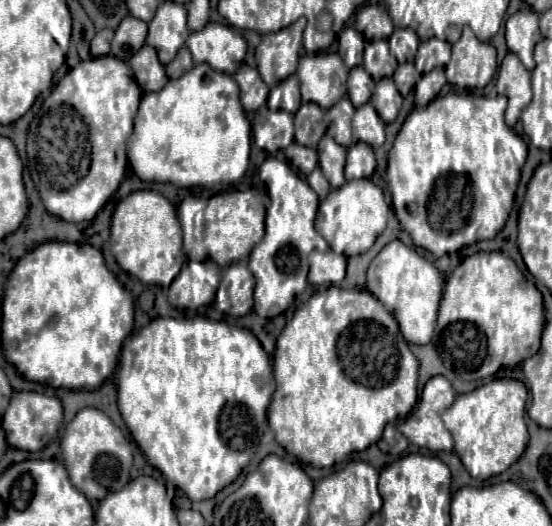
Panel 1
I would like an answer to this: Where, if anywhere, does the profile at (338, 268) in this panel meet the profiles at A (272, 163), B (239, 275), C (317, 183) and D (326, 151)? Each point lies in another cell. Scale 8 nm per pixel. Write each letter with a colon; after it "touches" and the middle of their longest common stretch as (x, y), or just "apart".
A: touches (308, 268)
B: apart
C: apart
D: apart

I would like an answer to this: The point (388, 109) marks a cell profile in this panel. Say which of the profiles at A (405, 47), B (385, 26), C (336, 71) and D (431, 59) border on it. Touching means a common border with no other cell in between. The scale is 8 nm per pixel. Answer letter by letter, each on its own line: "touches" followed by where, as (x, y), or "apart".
A: apart
B: apart
C: apart
D: apart

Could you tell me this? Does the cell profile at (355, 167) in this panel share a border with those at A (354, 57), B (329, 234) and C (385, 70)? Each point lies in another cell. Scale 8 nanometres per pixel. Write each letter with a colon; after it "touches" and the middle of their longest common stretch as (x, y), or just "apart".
A: apart
B: touches (358, 178)
C: apart

